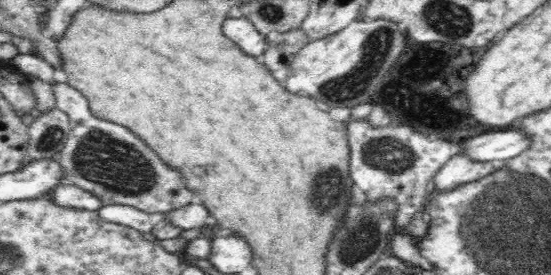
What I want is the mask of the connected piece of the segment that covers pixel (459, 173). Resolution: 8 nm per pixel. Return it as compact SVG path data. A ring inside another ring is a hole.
M469 152L468 156L455 153L434 176L434 189L451 190L467 182L479 181L493 172L491 162L475 162L469 157Z

